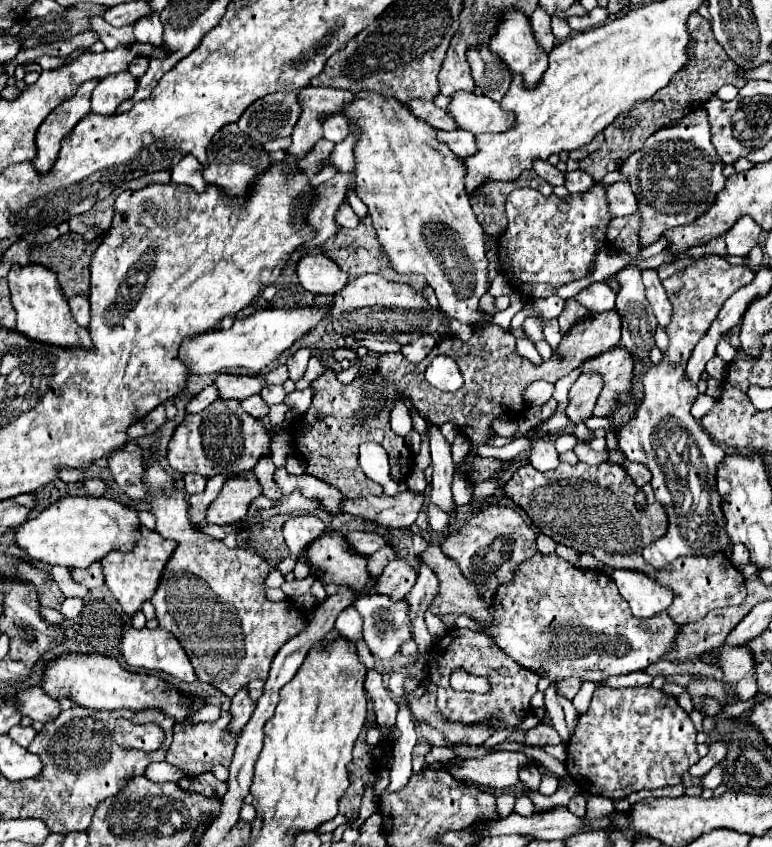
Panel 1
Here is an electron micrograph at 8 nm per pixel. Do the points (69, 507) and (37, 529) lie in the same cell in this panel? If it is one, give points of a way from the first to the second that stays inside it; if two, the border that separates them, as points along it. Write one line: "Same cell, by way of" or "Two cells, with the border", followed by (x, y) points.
Same cell, by way of (45, 523)

